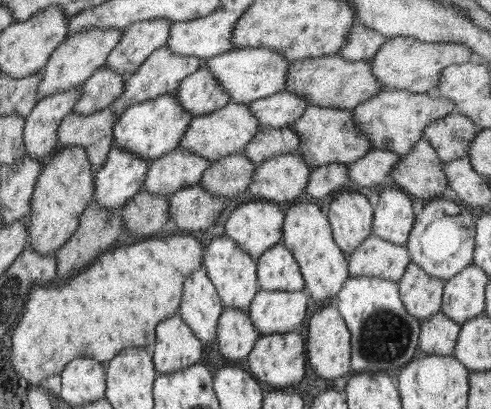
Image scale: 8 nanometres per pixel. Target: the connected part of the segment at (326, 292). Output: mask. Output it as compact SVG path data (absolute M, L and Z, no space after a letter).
M296 202L286 211L282 244L293 253L305 275L306 292L316 302L333 298L345 286L348 279L348 265L341 246L333 237L333 228L329 216L324 215L320 206L314 203Z

